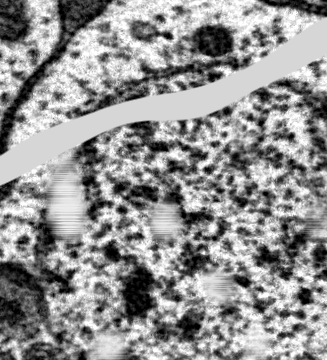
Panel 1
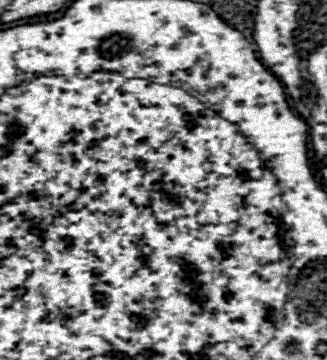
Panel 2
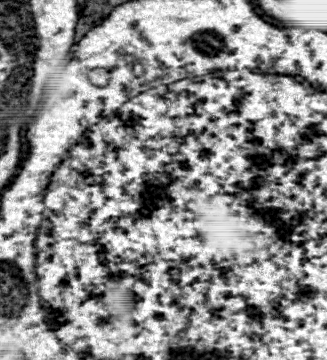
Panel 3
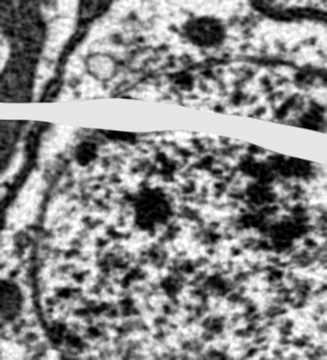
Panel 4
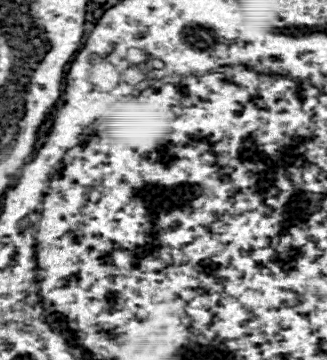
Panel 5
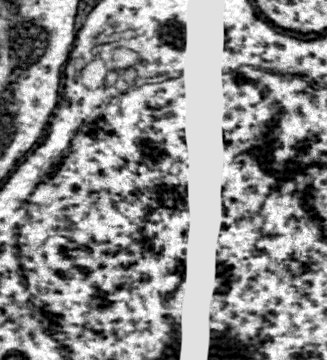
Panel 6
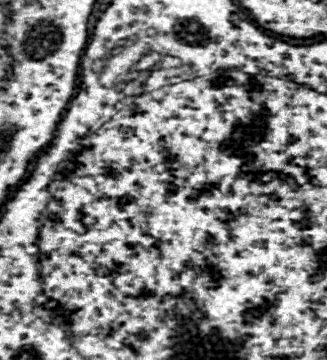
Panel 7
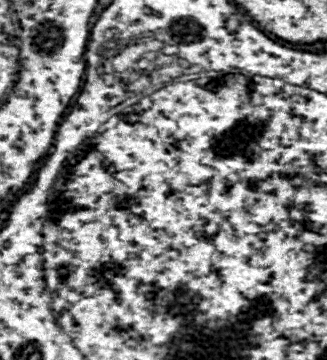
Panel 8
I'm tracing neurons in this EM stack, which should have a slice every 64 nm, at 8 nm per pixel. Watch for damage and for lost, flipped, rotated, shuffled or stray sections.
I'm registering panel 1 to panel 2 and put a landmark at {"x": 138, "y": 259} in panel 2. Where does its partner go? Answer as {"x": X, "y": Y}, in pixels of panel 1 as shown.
{"x": 192, "y": 268}

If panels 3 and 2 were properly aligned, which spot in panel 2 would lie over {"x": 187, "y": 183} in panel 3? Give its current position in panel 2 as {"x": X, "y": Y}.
{"x": 139, "y": 183}

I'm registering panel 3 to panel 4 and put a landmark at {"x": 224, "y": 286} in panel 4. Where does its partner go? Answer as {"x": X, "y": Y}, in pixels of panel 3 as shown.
{"x": 225, "y": 274}

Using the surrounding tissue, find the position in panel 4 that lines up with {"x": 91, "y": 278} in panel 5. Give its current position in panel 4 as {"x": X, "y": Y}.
{"x": 90, "y": 289}

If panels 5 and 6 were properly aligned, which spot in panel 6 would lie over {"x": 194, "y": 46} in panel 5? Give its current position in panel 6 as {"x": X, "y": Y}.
{"x": 174, "y": 46}

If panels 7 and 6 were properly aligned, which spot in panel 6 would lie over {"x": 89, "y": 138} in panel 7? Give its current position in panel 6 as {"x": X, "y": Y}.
{"x": 78, "y": 138}

